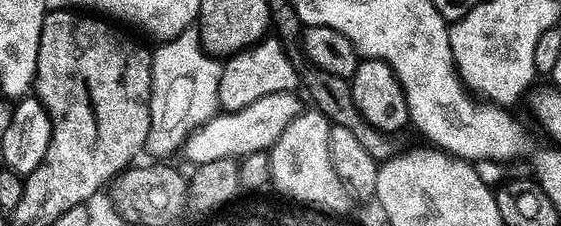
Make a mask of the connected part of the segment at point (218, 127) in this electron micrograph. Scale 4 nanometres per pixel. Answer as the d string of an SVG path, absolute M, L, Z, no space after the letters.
M297 93L266 96L257 100L256 104L235 114L221 113L206 126L194 131L187 138L183 147L183 155L194 163L194 166L204 166L206 163L233 158L243 160L254 153L264 153L273 150L274 145L284 136L284 132L303 113L304 106L298 103Z

